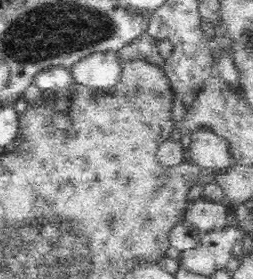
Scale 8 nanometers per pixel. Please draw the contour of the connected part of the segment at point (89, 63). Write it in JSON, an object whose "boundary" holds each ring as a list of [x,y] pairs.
{"boundary":[[[113,51],[96,52],[69,68],[72,81],[94,89],[108,88],[119,82],[122,60]]]}

